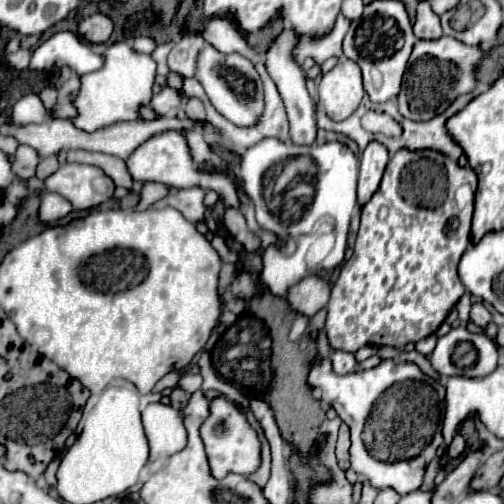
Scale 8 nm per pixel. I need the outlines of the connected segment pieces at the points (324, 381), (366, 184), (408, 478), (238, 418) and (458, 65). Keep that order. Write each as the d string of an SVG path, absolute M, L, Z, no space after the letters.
M383 360L377 368L371 368L371 370L359 370L355 374L345 374L345 376L339 376L333 372L333 366L331 362L317 362L313 368L311 368L311 374L309 374L309 386L311 388L317 388L321 392L321 400L325 404L329 404L337 414L339 418L351 428L351 446L353 448L365 448L363 444L363 428L365 428L365 422L371 414L371 406L373 402L393 384L399 384L399 382L405 382L405 380L421 380L423 374L419 372L419 368L415 364L409 364L409 362L403 362L403 364L395 364L393 360Z
M377 140L369 142L361 156L361 172L359 172L359 188L357 188L359 206L363 206L379 188L387 162L389 162L387 148Z
M439 432L439 437L433 437L431 444L427 444L421 454L407 462L381 462L373 456L351 456L351 468L365 476L375 488L393 488L399 494L409 494L415 492L421 486L425 466L429 460L435 456L437 450L443 443L443 438Z
M225 396L213 398L209 410L211 410L211 414L205 418L199 432L203 438L205 450L207 450L211 474L217 480L221 480L229 472L237 472L237 474L245 474L245 476L257 472L261 466L261 440L257 436L255 428L247 422L245 414Z
M441 36L437 40L417 40L403 76L401 92L397 96L399 112L409 120L431 120L443 114L457 96L475 90L477 70L487 54L489 50L463 44L451 36Z

